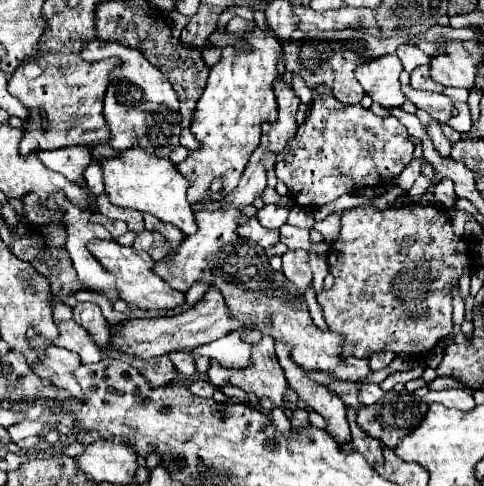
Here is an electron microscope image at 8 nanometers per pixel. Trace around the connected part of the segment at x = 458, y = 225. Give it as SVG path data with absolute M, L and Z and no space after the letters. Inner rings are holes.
M458 209L458 211L456 211L456 217L454 217L454 221L452 221L454 235L456 235L458 239L462 239L462 235L464 235L464 225L466 225L466 221L468 221L468 215Z

